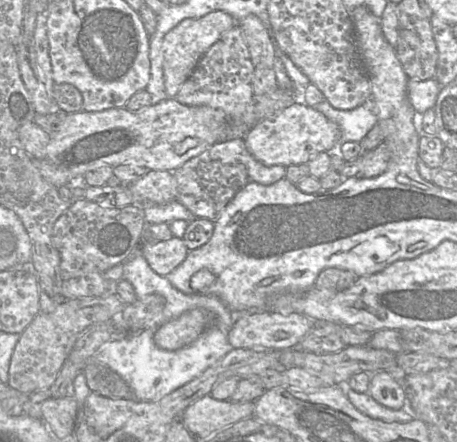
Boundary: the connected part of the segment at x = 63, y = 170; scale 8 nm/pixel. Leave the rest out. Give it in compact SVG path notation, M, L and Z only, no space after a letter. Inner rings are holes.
M167 98L156 104L138 110L123 107L102 111L79 111L68 113L60 130L50 133L50 142L43 158L33 159L42 177L59 188L83 179L85 173L103 165L112 167L124 163L135 163L148 170L174 171L189 159L222 141L222 132L228 123L228 115L220 109L209 106L188 106L175 98Z

